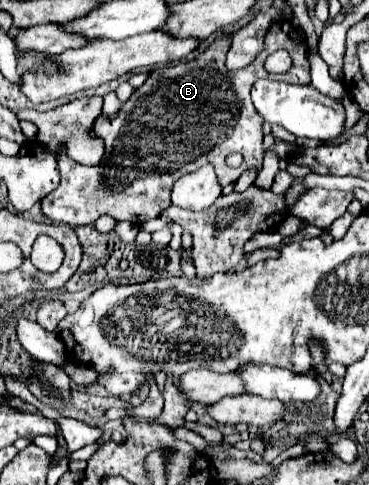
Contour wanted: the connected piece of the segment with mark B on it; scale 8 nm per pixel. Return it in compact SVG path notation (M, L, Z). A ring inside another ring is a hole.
M274 22L266 34L264 40L264 50L256 56L256 60L240 70L228 70L224 66L224 58L228 52L228 38L218 38L210 44L210 48L202 54L198 54L194 60L176 64L176 66L164 66L152 70L150 78L134 90L134 94L124 102L124 106L114 114L114 116L98 116L94 122L94 134L104 138L106 142L106 152L104 160L98 166L82 166L68 156L58 156L58 166L60 166L60 186L50 192L42 200L42 212L62 224L90 224L94 222L100 214L110 214L118 222L126 220L132 224L142 224L150 218L158 218L168 206L170 206L170 190L174 182L188 174L194 172L206 164L212 164L218 180L222 186L234 182L246 168L262 168L262 116L256 112L252 100L250 100L250 88L256 80L260 78L274 78L282 80L288 84L308 84L310 82L310 62L308 62L308 46L306 40L300 32L290 22ZM284 48L290 52L294 66L290 72L282 76L270 76L264 72L262 64L268 54L274 50ZM232 152L240 152L244 156L244 162L238 168L230 168L226 164L226 158Z

